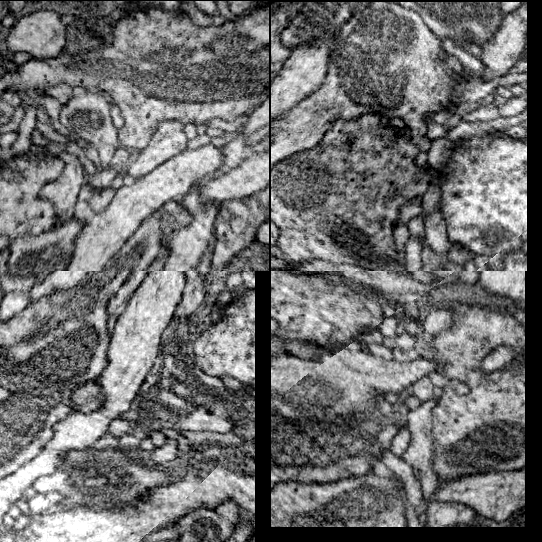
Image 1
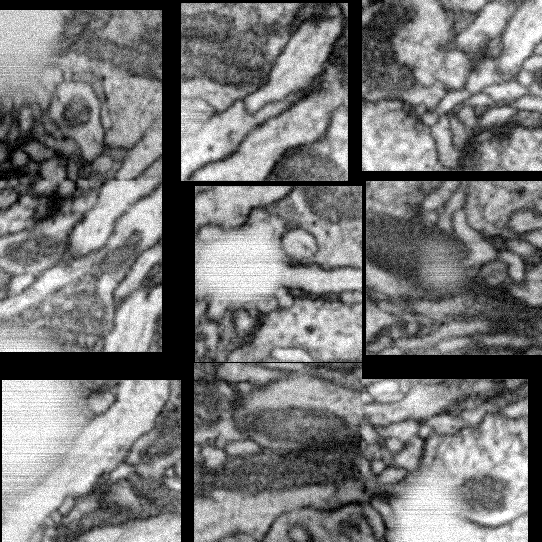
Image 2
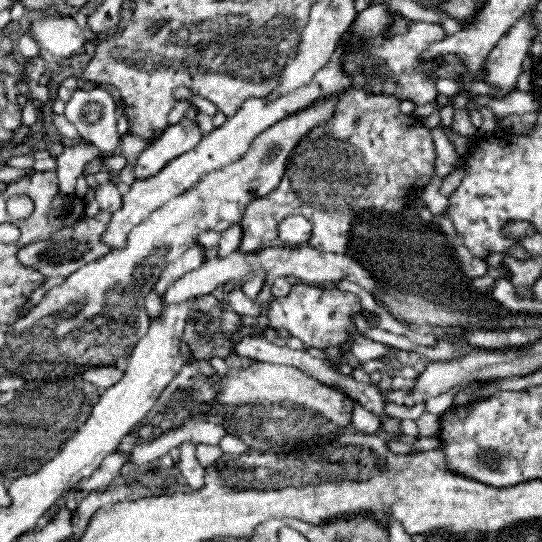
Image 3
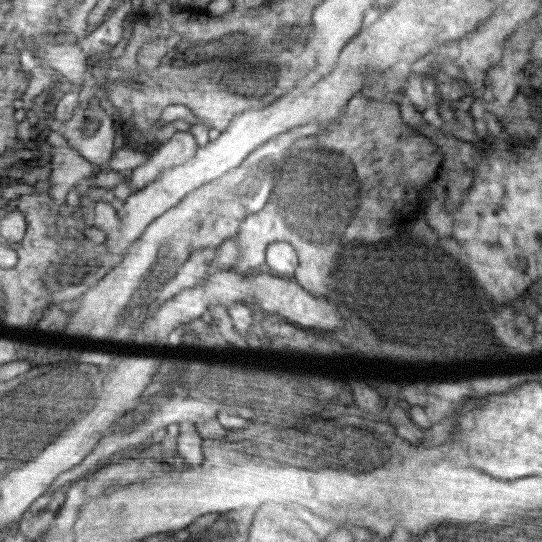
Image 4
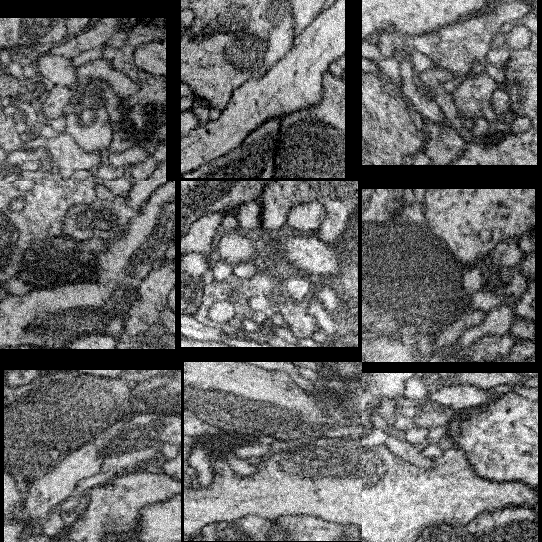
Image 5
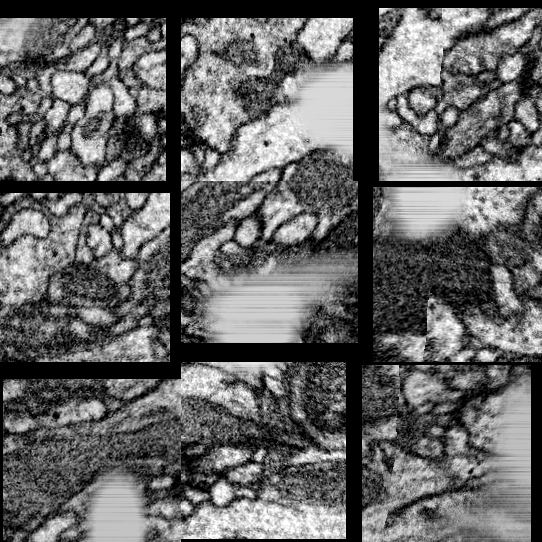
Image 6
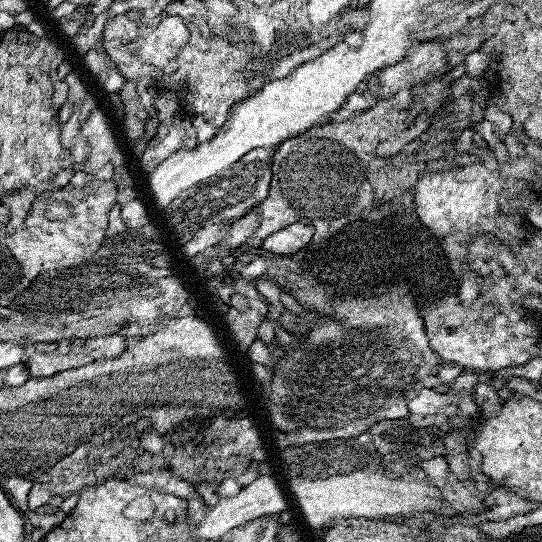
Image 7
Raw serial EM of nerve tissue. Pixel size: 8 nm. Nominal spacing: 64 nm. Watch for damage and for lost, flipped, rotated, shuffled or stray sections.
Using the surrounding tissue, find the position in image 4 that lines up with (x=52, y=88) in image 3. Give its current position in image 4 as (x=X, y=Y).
(x=50, y=104)

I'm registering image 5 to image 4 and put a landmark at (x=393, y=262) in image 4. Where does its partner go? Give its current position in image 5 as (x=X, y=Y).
(x=394, y=235)

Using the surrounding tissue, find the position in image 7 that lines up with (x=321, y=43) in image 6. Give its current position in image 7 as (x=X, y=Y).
(x=321, y=20)

